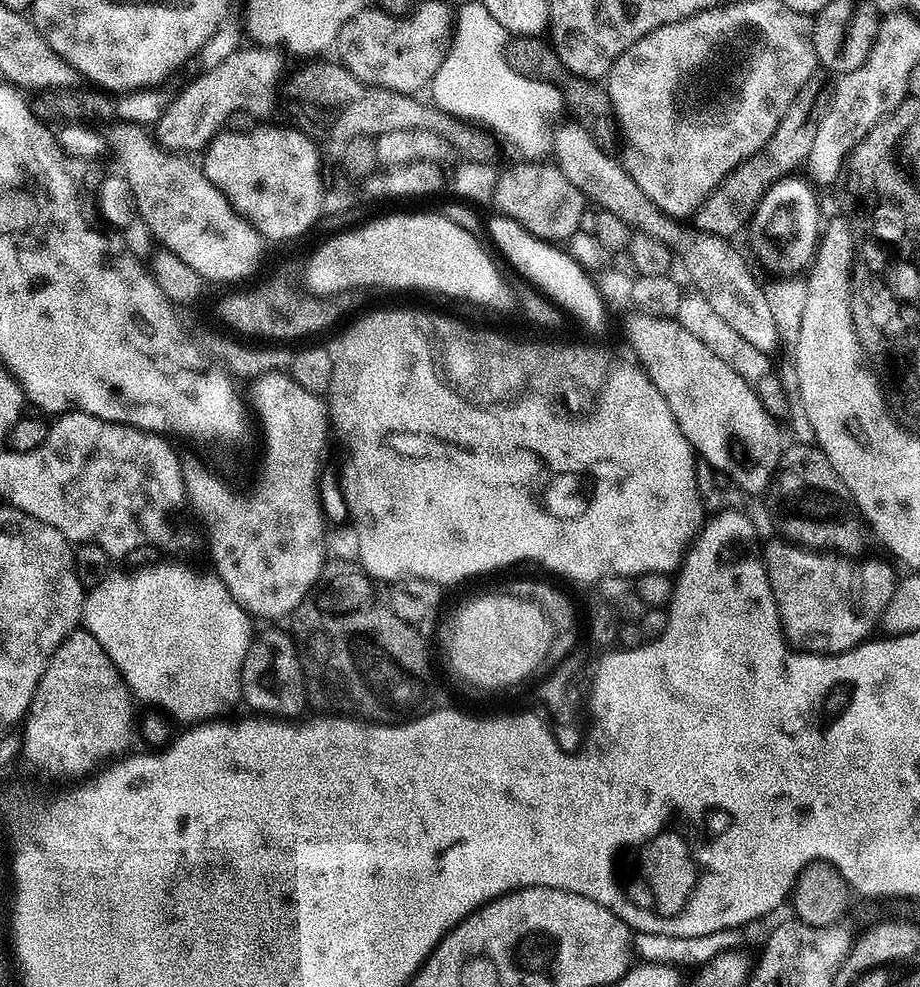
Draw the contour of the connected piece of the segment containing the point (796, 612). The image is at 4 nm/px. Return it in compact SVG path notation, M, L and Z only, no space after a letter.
M783 538L775 539L765 548L763 545L762 559L780 615L780 629L793 649L821 654L845 652L863 644L877 631L898 583L890 565L868 560L857 570L852 584L851 559L797 548Z

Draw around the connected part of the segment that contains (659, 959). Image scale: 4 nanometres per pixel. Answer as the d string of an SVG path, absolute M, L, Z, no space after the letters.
M784 901L763 915L762 919L752 919L744 928L726 927L722 930L716 930L712 934L698 935L695 938L675 938L673 935L664 934L646 934L637 932L633 935L633 949L637 957L650 964L669 964L672 967L686 968L693 966L699 968L714 958L718 953L734 950L741 947L746 940L750 944L763 945L770 934L781 924L780 918L790 918L795 915L791 903Z

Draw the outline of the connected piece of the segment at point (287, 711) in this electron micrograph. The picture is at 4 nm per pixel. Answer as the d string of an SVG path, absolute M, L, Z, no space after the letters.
M268 626L265 632L257 631L253 635L252 645L246 650L246 658L242 662L240 694L243 703L248 703L253 713L273 718L296 718L306 708L304 667L300 664L295 639L285 629L284 633L276 627L280 626Z

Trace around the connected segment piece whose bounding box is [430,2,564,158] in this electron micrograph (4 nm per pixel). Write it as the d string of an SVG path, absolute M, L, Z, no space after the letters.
M482 2L476 4L464 4L454 16L454 31L452 42L448 45L448 53L438 66L430 85L431 103L435 104L444 112L451 116L458 116L462 120L475 122L485 129L491 130L497 137L509 140L516 148L521 148L524 152L529 152L529 157L540 158L543 152L547 153L550 148L550 127L552 116L556 115L564 108L564 98L560 90L552 84L547 84L541 80L531 80L514 70L504 57L503 45L510 39L509 33L504 31L504 27L498 22L494 22L494 14L486 10Z

